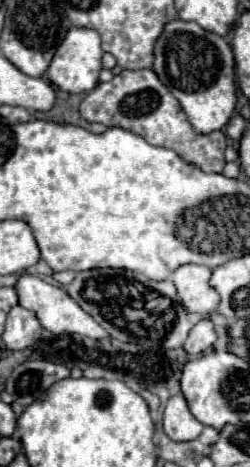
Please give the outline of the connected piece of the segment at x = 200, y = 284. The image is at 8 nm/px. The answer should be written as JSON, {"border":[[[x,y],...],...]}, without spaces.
{"border":[[[184,265],[172,275],[178,297],[192,313],[212,313],[220,305],[220,295],[210,285],[212,269],[206,265]]]}

